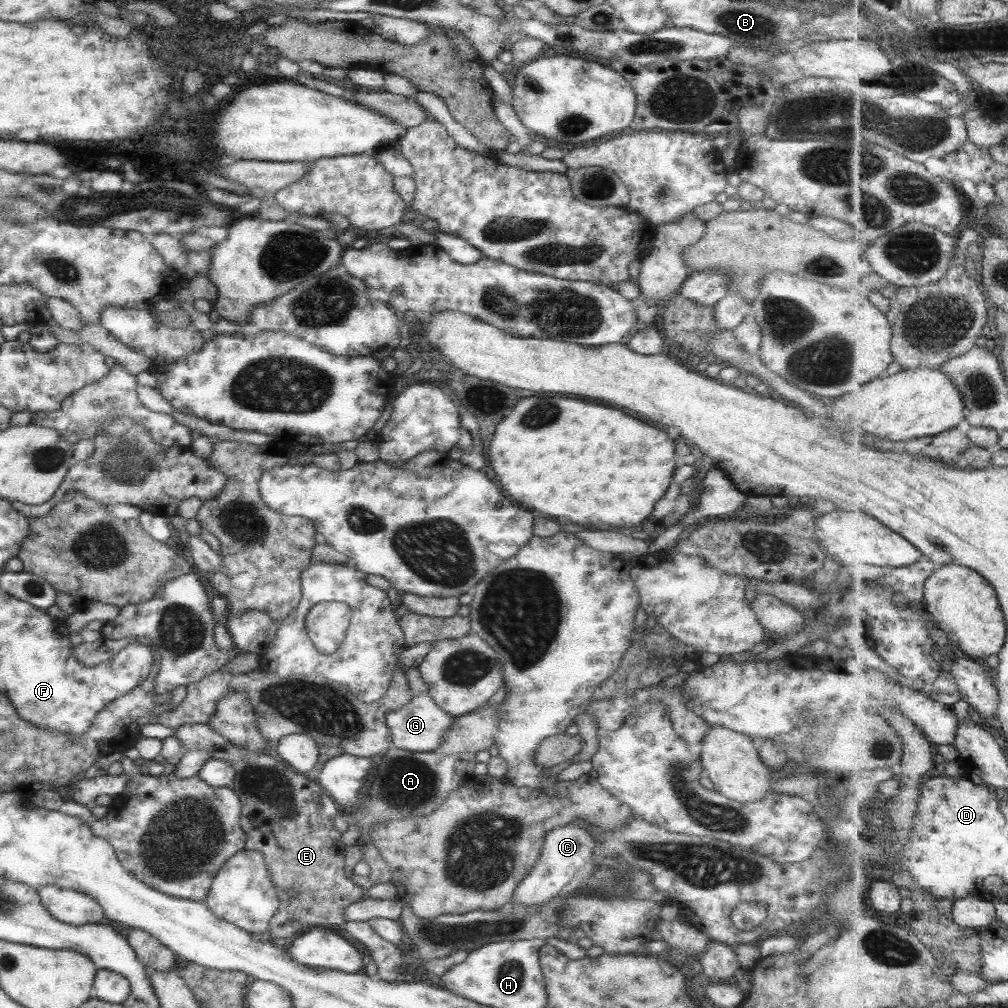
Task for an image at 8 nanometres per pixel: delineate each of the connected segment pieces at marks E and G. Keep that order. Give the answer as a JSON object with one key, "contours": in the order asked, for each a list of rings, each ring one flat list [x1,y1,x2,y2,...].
{"contours":[[[205,724,178,726,173,737,178,738,186,751,202,750,210,759,227,761,235,770,234,774,239,774,237,796,241,808,238,823,245,833,243,849,261,854,269,880,278,892,279,907,277,913,269,919,267,934,271,934,273,938,287,938,287,936,297,938,312,928,321,927,330,930,341,928,345,922,343,919,345,907,353,901,363,899,364,890,353,884,350,878,345,878,343,856,345,846,339,840,341,833,333,829,333,819,344,812,341,808,337,808,338,804,324,793,312,776,311,780,303,778,301,773,289,768,276,756,255,754,236,747]],[[416,667,405,669,404,675,412,695,405,706,397,710,390,710,385,714,390,742,399,750,408,750,414,753,435,750,440,745,440,740,446,730,450,727,453,716,447,714,436,702,433,702]]]}

